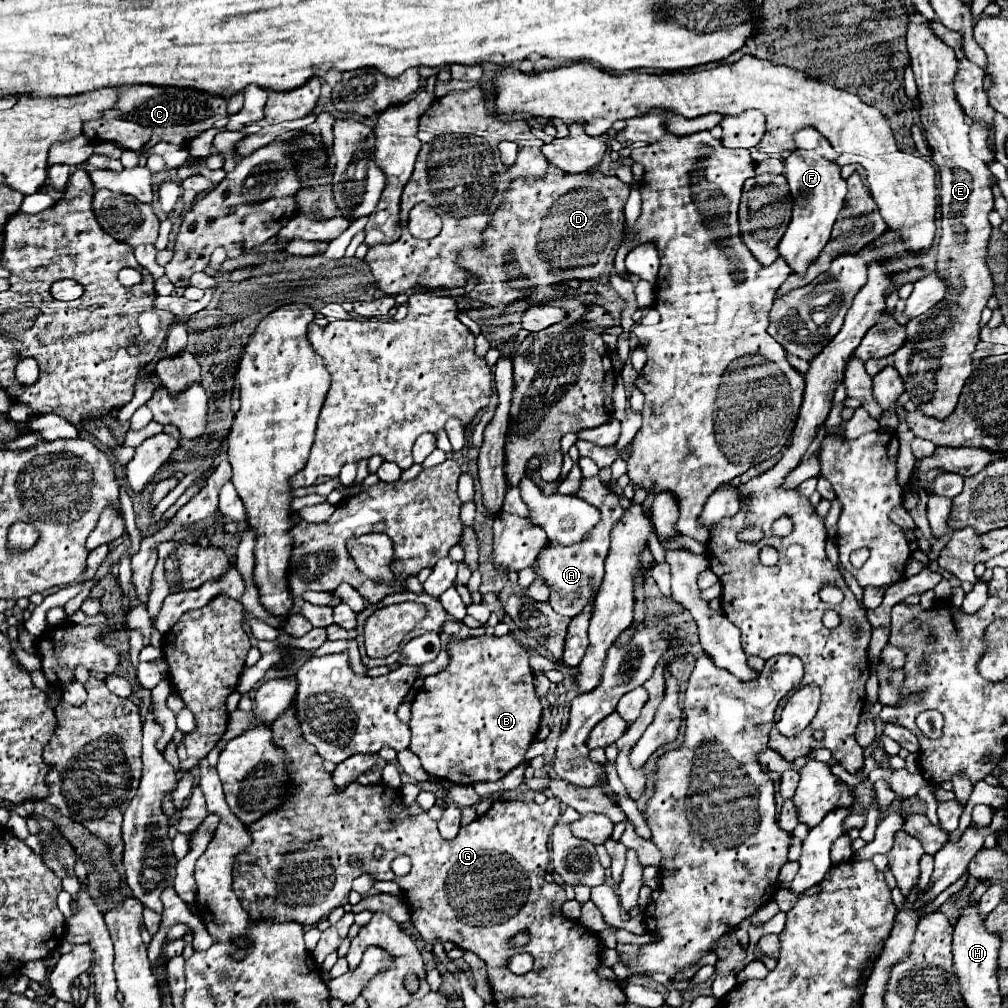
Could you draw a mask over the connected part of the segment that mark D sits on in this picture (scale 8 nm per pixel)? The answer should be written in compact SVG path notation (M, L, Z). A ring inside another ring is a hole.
M548 166L544 178L512 182L504 204L500 204L500 208L494 212L484 232L482 246L462 250L460 266L480 274L480 284L470 292L470 296L484 304L504 308L512 300L536 304L552 296L564 296L564 290L558 290L558 284L568 278L608 282L612 262L624 234L624 204L628 194L630 186L616 176L568 174L556 166Z

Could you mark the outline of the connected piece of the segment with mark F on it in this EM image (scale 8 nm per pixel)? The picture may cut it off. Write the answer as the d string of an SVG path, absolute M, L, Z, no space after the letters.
M802 128L792 138L796 148L786 158L784 176L790 186L794 208L792 220L778 244L778 250L792 272L804 274L808 264L816 260L830 238L832 224L836 222L846 200L846 180L840 176L840 166L834 162L838 154L832 150L832 146L828 146L828 140L816 128Z

